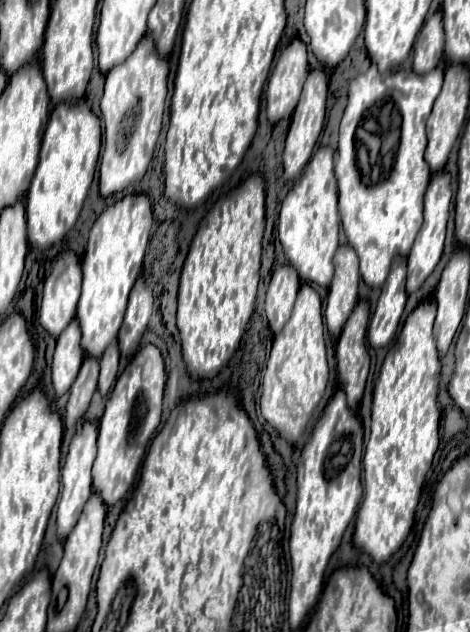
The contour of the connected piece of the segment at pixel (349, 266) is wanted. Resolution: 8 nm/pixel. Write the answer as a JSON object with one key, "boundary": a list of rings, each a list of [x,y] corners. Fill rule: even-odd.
{"boundary":[[[347,244],[339,246],[333,256],[335,274],[329,284],[325,320],[333,336],[339,336],[345,320],[349,318],[353,306],[357,304],[357,286],[359,286],[359,258],[357,252]]]}

